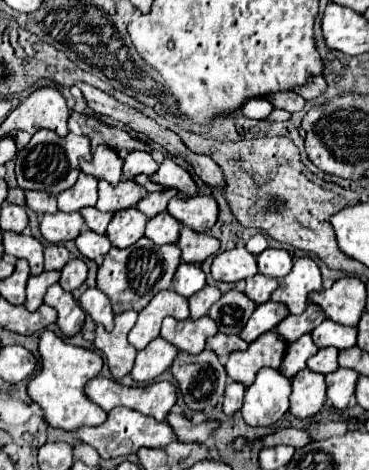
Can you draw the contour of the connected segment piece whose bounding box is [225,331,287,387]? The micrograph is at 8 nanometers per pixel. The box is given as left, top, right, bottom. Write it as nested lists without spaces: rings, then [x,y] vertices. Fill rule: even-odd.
[[[267,331],[253,343],[249,343],[247,351],[231,353],[225,369],[233,381],[241,381],[249,387],[261,367],[279,369],[285,349],[287,343],[283,341],[283,337],[279,337],[279,333],[275,331]]]

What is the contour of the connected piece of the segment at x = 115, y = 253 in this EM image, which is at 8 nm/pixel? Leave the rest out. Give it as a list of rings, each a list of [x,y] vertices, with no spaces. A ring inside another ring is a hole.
[[[141,237],[127,249],[111,247],[97,271],[97,287],[107,293],[115,315],[133,309],[141,311],[159,291],[171,287],[171,279],[181,263],[181,249],[173,245],[155,245],[149,237]]]

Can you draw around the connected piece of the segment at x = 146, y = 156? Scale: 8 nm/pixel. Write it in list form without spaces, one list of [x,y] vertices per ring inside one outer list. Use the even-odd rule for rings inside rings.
[[[131,151],[125,157],[125,165],[123,165],[123,177],[125,179],[133,179],[139,173],[145,175],[153,175],[157,171],[157,161],[151,157],[151,153],[147,151]]]

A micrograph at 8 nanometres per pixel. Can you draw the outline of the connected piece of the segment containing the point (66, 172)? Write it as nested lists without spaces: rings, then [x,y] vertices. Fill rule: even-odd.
[[[39,129],[27,147],[23,147],[17,153],[17,183],[21,189],[33,189],[33,191],[47,191],[53,195],[59,195],[61,191],[69,189],[79,175],[79,157],[91,159],[91,141],[85,135],[73,135],[59,137],[55,131]]]

